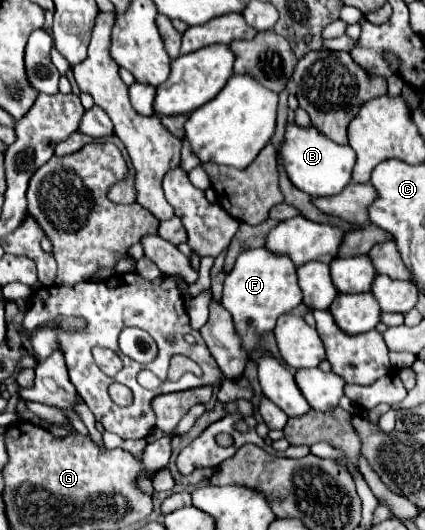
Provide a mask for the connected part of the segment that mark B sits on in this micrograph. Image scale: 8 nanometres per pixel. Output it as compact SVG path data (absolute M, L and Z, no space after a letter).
M288 123L288 133L284 137L284 167L288 169L290 181L308 195L328 197L340 193L352 177L354 161L354 151L348 145L338 145L330 141L314 127L302 129L296 123Z

